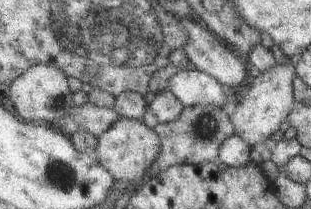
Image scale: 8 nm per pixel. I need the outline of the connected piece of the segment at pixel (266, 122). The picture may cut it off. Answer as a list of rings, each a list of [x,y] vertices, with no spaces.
[[[275,63],[265,73],[253,73],[249,79],[249,91],[243,101],[233,105],[229,111],[229,121],[235,129],[235,135],[241,137],[250,149],[261,149],[263,143],[277,133],[280,125],[290,116],[293,105],[293,79],[295,77],[294,63]]]

